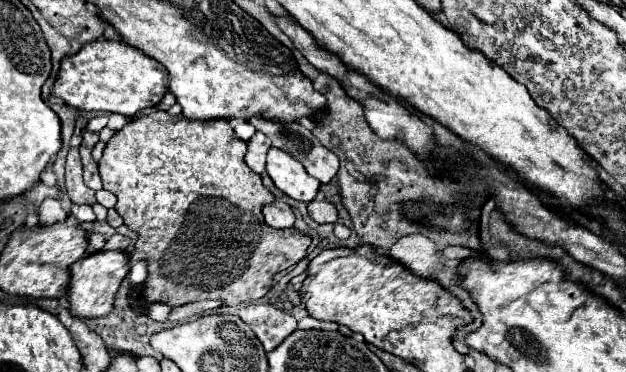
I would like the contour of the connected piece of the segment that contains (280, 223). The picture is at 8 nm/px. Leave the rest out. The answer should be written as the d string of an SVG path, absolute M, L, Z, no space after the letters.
M280 199L264 205L262 213L264 213L266 223L270 227L274 227L274 229L288 229L288 227L294 225L294 211L292 211L292 207L286 205Z

